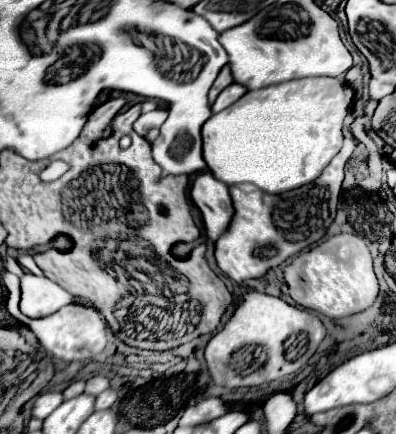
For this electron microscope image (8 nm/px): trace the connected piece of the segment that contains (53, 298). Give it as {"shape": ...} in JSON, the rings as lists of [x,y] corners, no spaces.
{"shape":[[[29,271],[21,275],[19,309],[27,317],[47,317],[61,307],[73,303],[75,297],[47,277],[37,277]]]}

